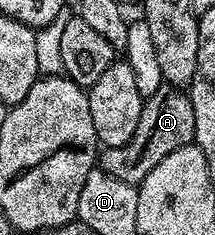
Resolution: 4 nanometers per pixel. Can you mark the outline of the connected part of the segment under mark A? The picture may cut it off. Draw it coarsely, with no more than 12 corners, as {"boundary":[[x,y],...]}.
{"boundary":[[180,87],[144,100],[131,141],[100,152],[100,170],[140,185],[195,140]]}

